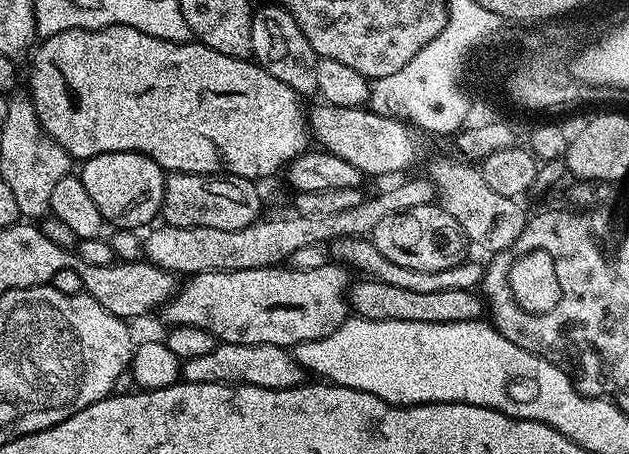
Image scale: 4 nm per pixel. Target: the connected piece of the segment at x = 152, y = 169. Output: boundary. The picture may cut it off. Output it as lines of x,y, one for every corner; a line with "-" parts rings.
133,152
100,154
84,159
80,166
79,177
83,188
87,188
95,208
99,208
102,219
108,225
110,222
110,227
137,232
141,230
140,226
148,227
154,221
152,218
160,215
166,171
147,155

